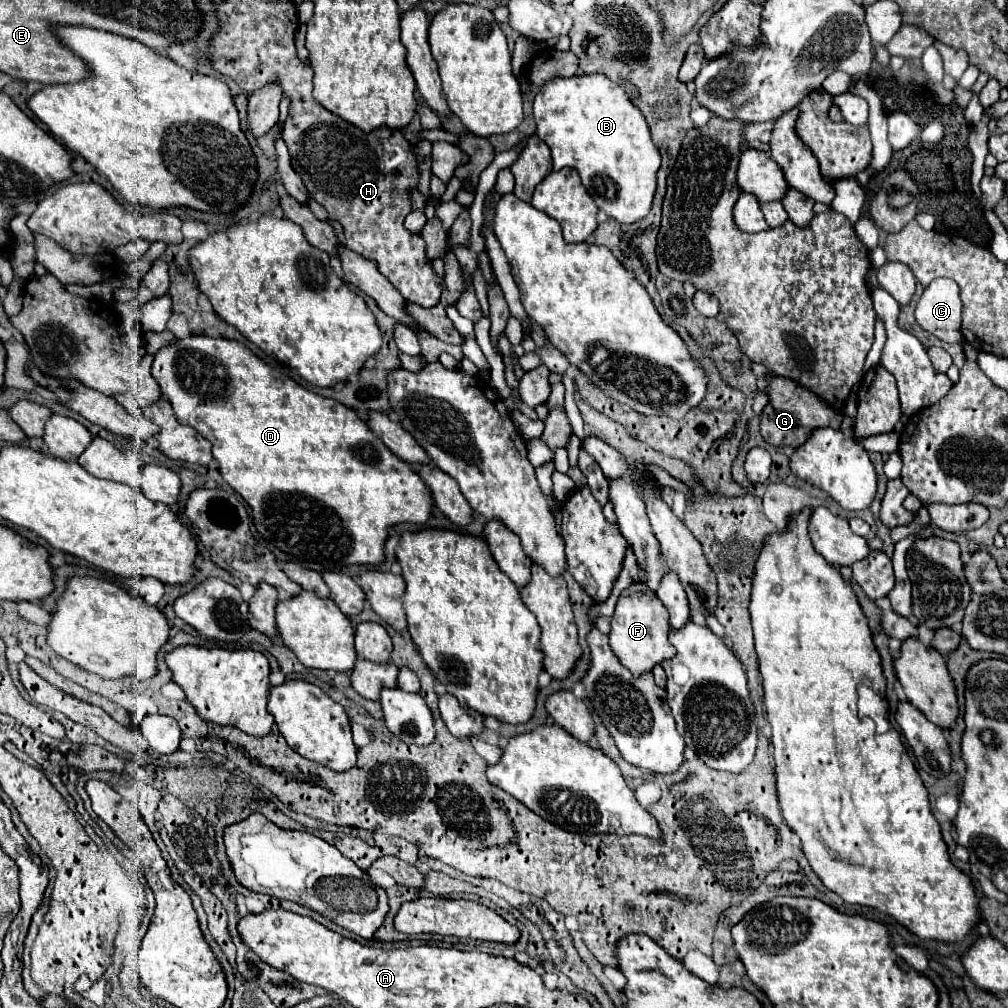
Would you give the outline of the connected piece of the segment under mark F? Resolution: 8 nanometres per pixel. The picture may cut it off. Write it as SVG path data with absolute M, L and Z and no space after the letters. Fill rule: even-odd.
M638 581L626 587L618 597L610 623L610 647L624 667L628 667L634 675L640 675L644 671L652 671L656 663L674 657L676 649L668 641L668 629L670 623L664 605L658 601L654 591L648 589L646 583Z

